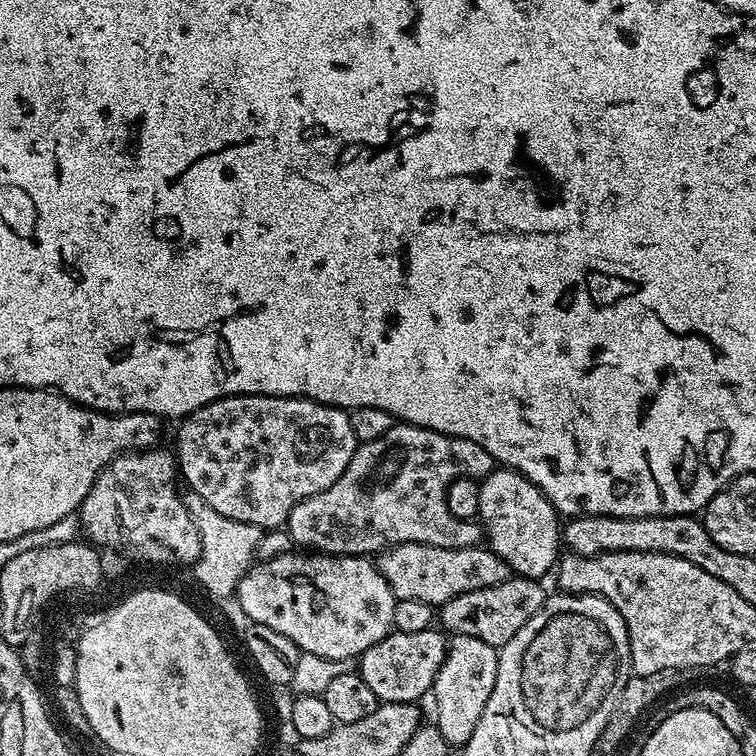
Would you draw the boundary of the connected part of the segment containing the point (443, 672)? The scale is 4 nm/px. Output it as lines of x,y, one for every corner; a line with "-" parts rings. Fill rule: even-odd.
452,636
447,641
447,652
441,669
438,670
436,680
430,691
431,698
436,699
436,720
434,727
446,738
449,746
463,746
474,734
478,722
482,718
482,710
486,710
486,702
490,702
490,694
494,690
494,682
498,678
498,662
500,661
497,649
490,647
482,638
469,636

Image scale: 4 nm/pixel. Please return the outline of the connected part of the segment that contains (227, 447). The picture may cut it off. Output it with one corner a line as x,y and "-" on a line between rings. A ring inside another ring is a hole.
225,396
223,400
216,400
213,404
202,406
197,412
183,417
179,424
174,455
183,483
185,485
188,483
187,487
198,493
211,508
218,510
218,514
226,514
226,518
234,518
238,522
250,522
265,530
283,529
287,525
289,514
294,510
294,506
298,506
298,502
314,494
322,494
322,490
334,486
334,482
342,478
346,466
350,466
350,458
356,453
358,447
356,435
350,426
350,418
345,409
331,404
319,404
317,400
305,400
299,396

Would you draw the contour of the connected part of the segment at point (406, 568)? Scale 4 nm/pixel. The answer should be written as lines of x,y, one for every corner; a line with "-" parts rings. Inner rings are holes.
396,544
379,553
374,563
397,600
426,602
433,606
450,602
460,594
470,594
470,590
498,586
510,579
506,562
487,546
443,548
429,544

